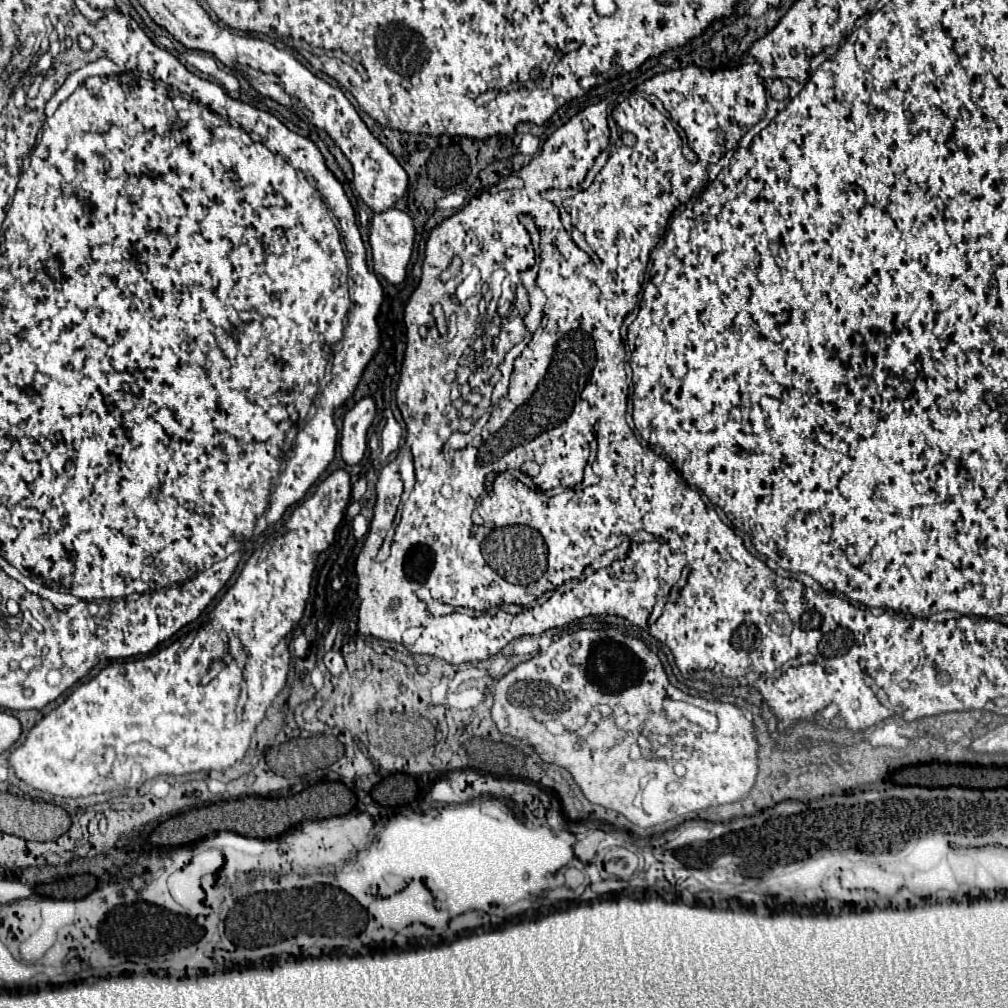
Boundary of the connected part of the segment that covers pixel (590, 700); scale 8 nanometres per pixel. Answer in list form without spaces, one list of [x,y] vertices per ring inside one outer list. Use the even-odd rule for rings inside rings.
[[[618,629],[564,635],[546,653],[520,663],[498,681],[492,717],[500,733],[526,739],[546,763],[566,767],[588,801],[614,809],[640,827],[654,827],[684,813],[746,799],[758,773],[758,743],[752,735],[752,721],[744,717],[742,709],[690,697],[672,687],[658,655],[640,639],[626,637]],[[554,659],[560,661],[558,667],[552,667]],[[586,677],[592,697],[586,691]],[[664,699],[686,701],[714,713],[720,719],[718,731],[706,733],[686,719],[668,723],[662,711]],[[602,707],[610,707],[622,725],[616,729],[594,727],[586,733],[582,727],[588,721],[596,723]],[[552,721],[568,729],[548,729]],[[578,731],[586,735],[584,741]]]

